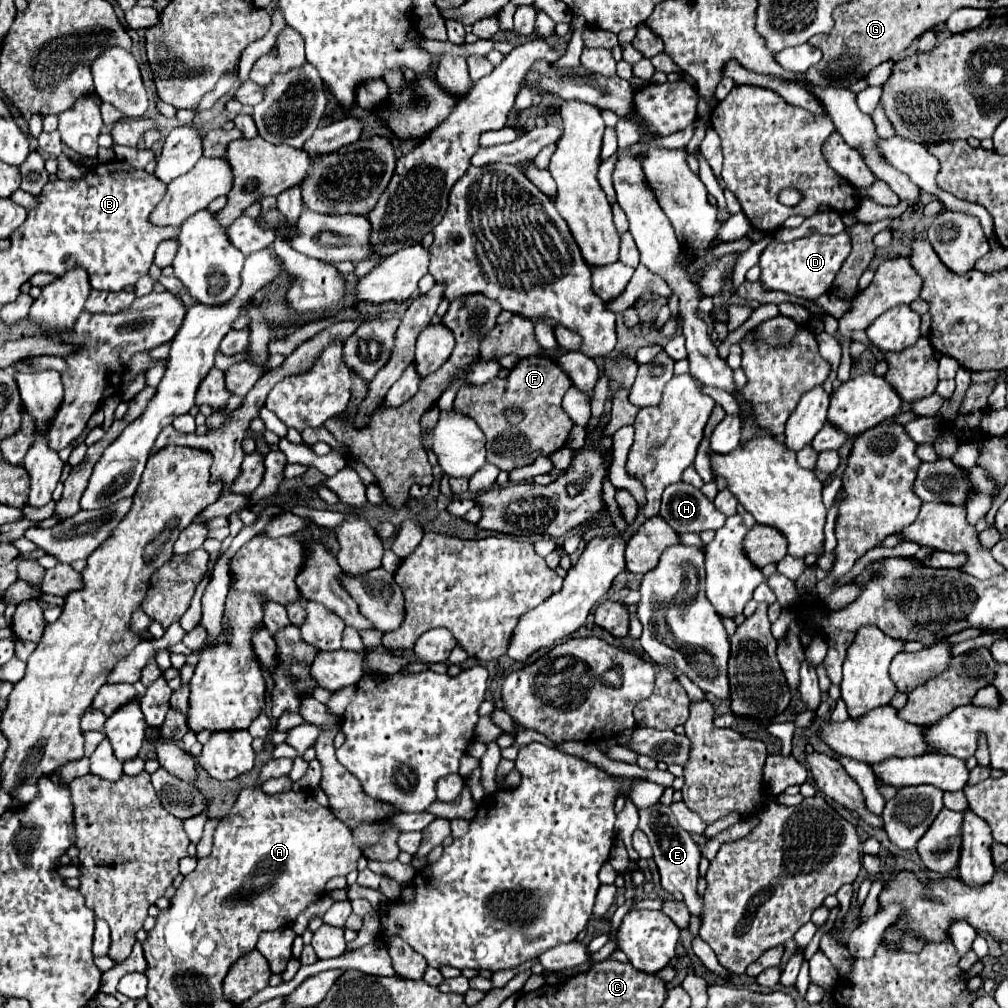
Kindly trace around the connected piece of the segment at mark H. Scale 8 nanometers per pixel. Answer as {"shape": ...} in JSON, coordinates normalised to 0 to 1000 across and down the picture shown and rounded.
{"shape":[[[681,478],[665,480],[657,490],[655,512],[673,528],[698,528],[718,522],[720,512],[688,482]]]}

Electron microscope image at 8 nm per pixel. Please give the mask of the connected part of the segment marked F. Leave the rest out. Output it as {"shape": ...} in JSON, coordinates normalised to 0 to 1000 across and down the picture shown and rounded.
{"shape":[[[524,353],[502,375],[490,375],[482,383],[460,383],[450,397],[450,407],[470,415],[480,429],[484,458],[506,468],[508,464],[528,460],[534,452],[546,452],[560,442],[567,417],[556,401],[565,381],[565,375],[550,357]]]}

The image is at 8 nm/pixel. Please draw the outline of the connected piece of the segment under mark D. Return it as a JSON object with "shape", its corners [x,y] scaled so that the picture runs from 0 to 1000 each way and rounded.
{"shape":[[[839,230],[829,234],[813,234],[806,232],[786,240],[772,240],[770,236],[754,252],[754,282],[760,288],[776,288],[794,296],[812,296],[823,290],[825,278],[833,268],[835,260],[843,252],[843,234]]]}

